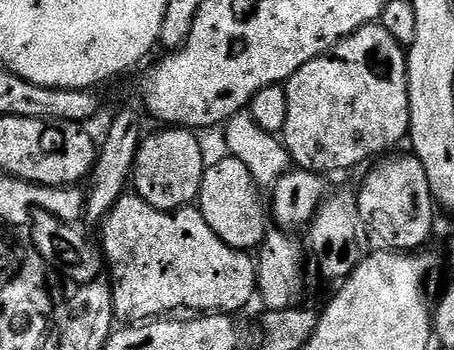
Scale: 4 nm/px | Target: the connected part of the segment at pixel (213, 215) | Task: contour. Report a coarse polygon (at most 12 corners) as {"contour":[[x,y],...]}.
{"contour":[[246,164],[205,169],[198,208],[230,247],[257,249],[268,230]]}

